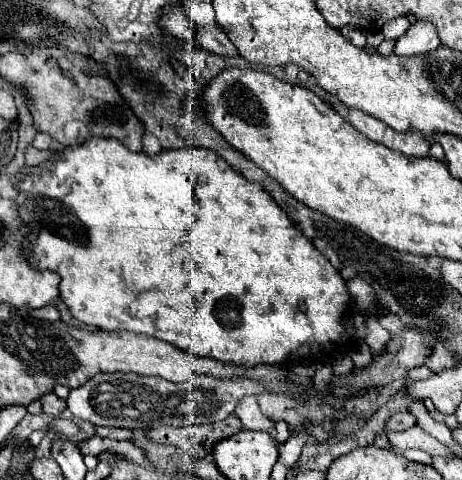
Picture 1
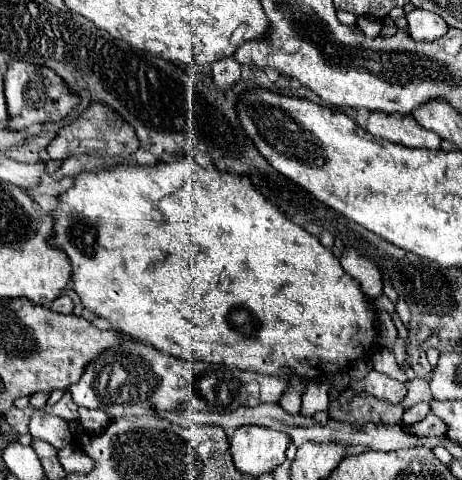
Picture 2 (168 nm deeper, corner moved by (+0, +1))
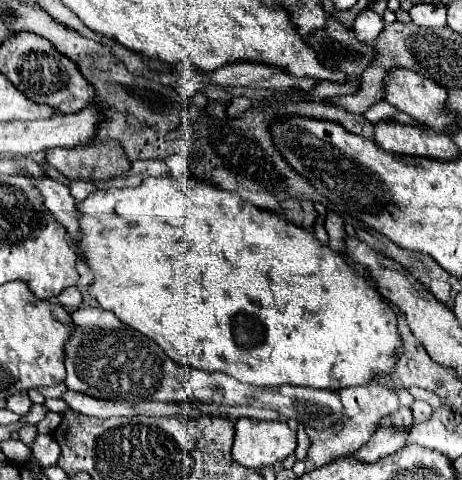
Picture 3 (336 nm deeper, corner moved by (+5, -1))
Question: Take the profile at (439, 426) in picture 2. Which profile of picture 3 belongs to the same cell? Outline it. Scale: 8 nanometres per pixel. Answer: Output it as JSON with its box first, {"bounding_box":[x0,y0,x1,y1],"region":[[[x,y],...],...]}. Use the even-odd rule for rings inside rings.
{"bounding_box":[352,427,410,463],"region":[[[380,427],[374,433],[372,441],[368,441],[368,445],[364,445],[364,449],[358,449],[356,453],[352,453],[352,457],[358,461],[364,461],[364,463],[374,463],[380,457],[386,457],[386,455],[400,451],[404,447],[408,433],[410,433],[408,429]]]}

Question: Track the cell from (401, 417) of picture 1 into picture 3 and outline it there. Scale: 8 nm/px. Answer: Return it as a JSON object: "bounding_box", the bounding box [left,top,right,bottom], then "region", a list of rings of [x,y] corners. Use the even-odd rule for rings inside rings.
{"bounding_box":[412,401,432,423],"region":[[[414,401],[412,405],[412,413],[414,413],[414,423],[422,423],[426,419],[430,419],[432,415],[432,407],[426,401]]]}

